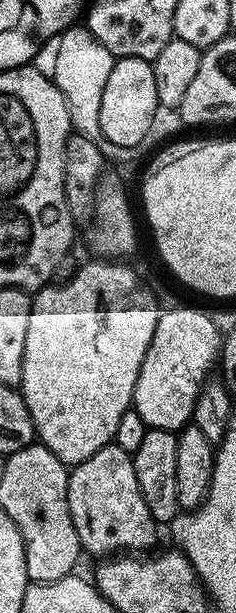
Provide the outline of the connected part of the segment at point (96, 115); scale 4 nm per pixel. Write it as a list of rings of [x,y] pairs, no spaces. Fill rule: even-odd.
[[[73,26],[64,29],[58,37],[60,45],[56,48],[56,61],[52,64],[50,75],[55,80],[58,90],[62,90],[62,94],[68,103],[68,109],[72,115],[72,127],[79,135],[99,141],[100,135],[100,111],[102,110],[102,90],[106,90],[106,82],[110,79],[110,70],[112,69],[114,58],[110,54],[110,50],[106,50],[106,46],[102,46],[102,42],[98,42],[98,38],[94,38],[94,34],[88,32],[87,27]]]

